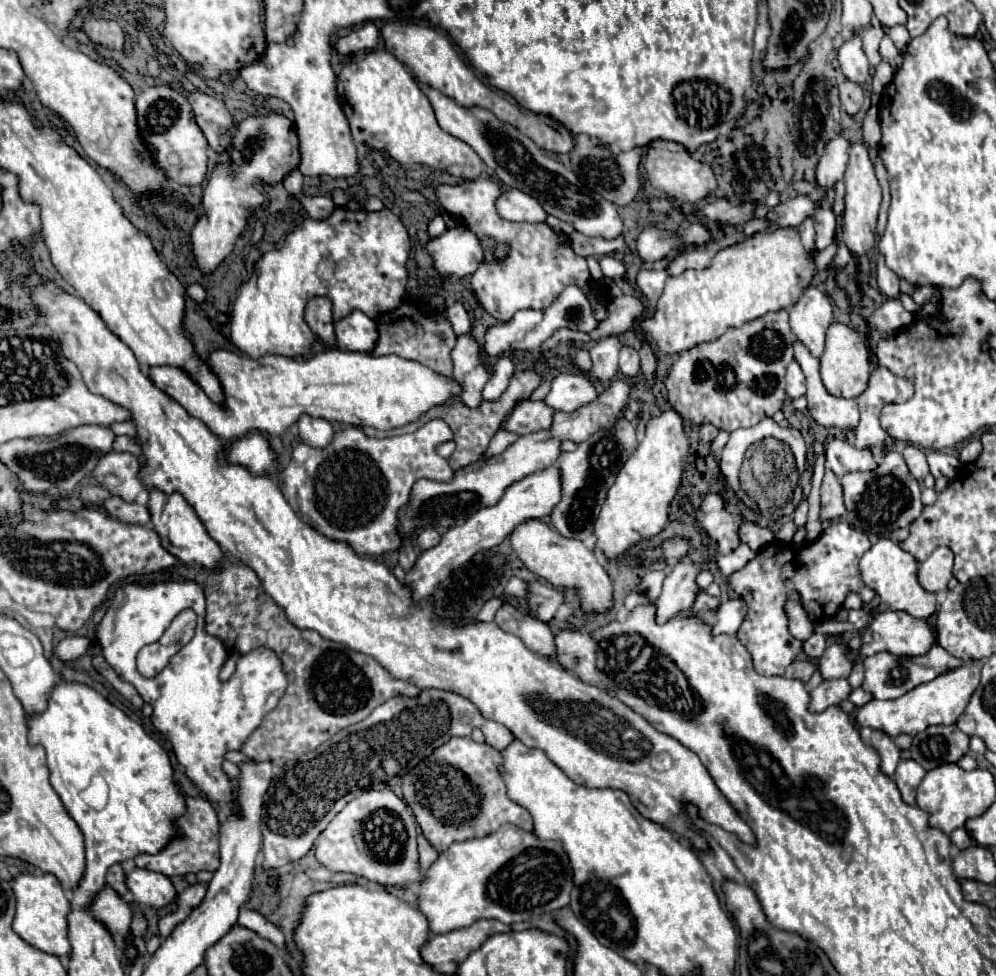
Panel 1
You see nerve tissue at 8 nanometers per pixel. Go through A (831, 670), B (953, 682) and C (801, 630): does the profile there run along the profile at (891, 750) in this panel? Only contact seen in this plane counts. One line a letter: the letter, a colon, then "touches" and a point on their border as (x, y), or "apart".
A: apart
B: touches (886, 733)
C: apart

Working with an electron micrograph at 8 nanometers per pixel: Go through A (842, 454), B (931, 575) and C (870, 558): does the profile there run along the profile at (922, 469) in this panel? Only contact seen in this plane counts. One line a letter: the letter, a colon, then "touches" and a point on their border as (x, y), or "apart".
A: apart
B: apart
C: apart

